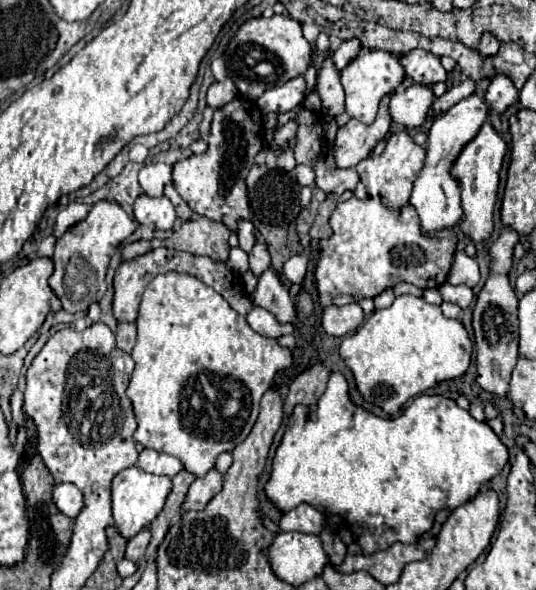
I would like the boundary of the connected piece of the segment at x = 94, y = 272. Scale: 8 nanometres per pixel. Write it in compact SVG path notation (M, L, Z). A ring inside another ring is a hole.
M98 201L92 205L88 217L72 225L54 247L54 273L50 277L50 287L60 297L62 307L70 313L86 311L90 303L100 301L106 293L106 269L110 257L116 253L118 245L134 233L136 225L128 213L114 201Z

